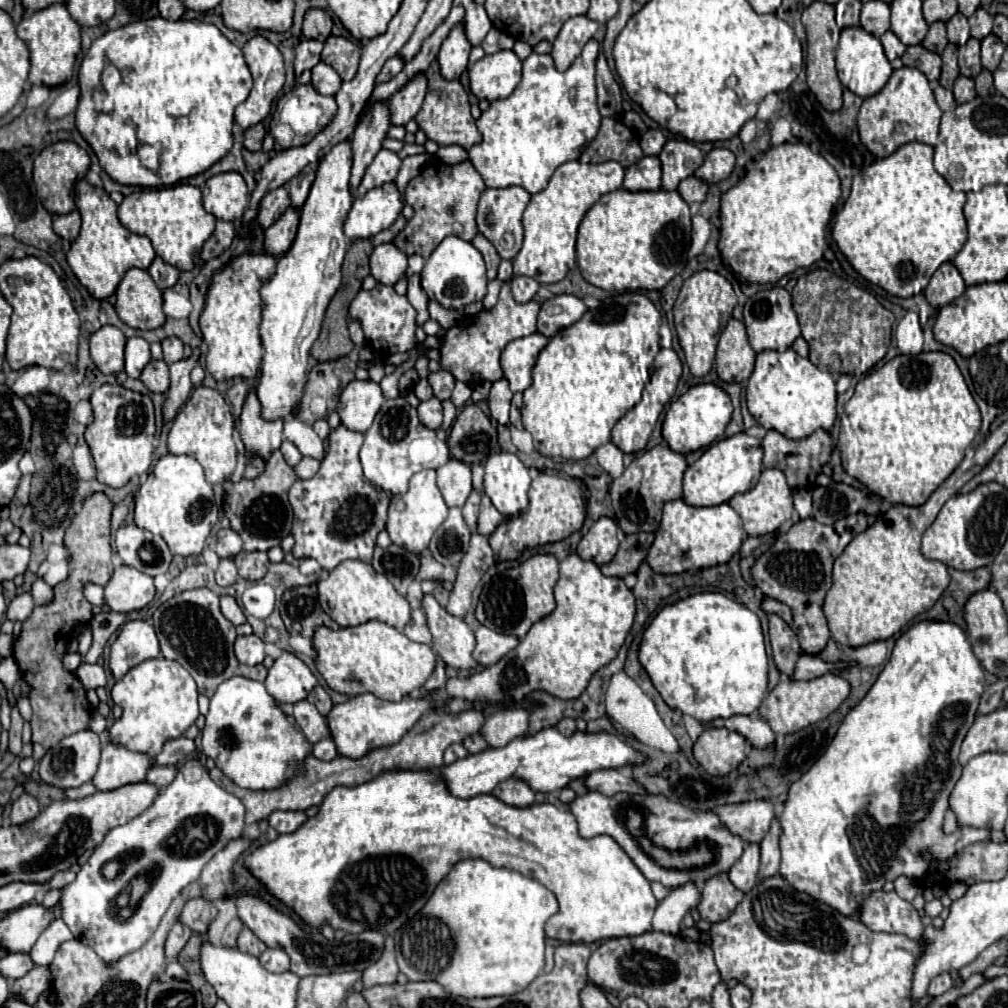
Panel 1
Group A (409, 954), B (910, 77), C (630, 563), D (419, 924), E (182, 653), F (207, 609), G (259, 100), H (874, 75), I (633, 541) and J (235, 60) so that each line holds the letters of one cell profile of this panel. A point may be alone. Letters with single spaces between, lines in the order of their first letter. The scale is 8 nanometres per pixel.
A D
B
C I
E F
G
H
J

